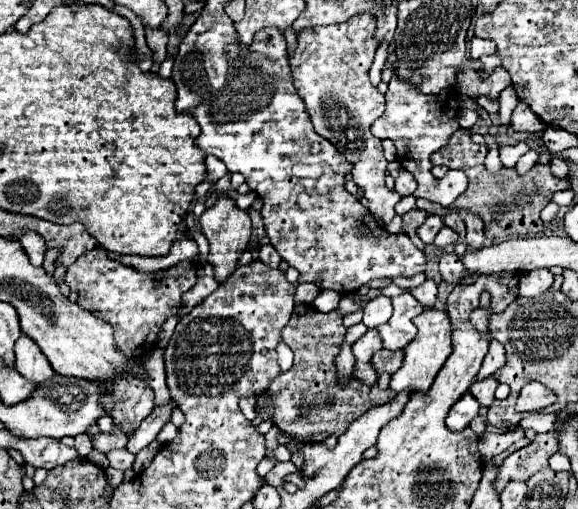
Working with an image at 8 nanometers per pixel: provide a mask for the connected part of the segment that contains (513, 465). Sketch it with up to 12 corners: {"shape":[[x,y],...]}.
{"shape":[[556,429],[536,435],[498,467],[496,493],[526,483],[558,451]]}

